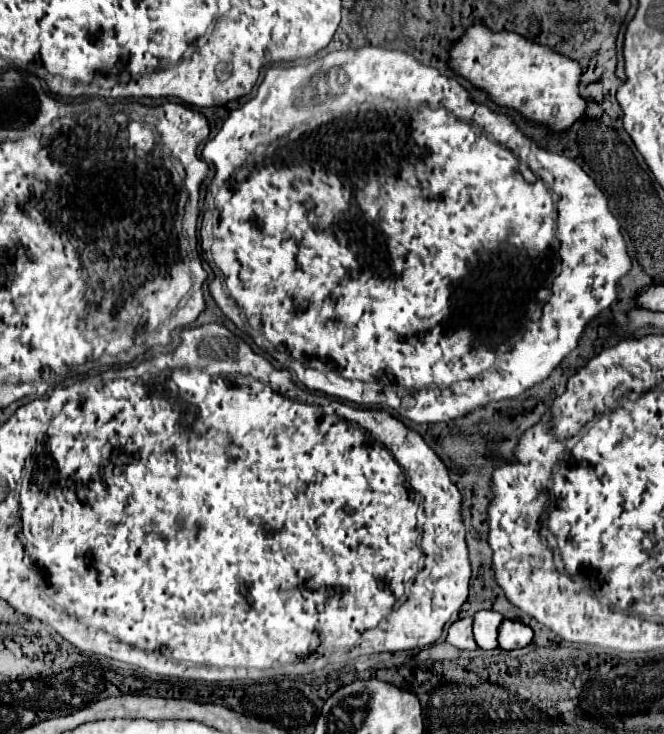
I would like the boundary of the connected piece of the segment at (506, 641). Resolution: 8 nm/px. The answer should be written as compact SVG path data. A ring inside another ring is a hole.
M503 620L499 628L499 648L517 650L525 648L533 640L533 630L517 620Z

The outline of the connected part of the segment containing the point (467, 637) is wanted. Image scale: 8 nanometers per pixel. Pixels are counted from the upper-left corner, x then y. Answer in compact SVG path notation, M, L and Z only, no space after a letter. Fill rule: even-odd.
M471 616L453 622L453 624L449 626L449 630L447 630L447 642L453 644L453 646L459 648L459 650L475 650L477 644L475 644L475 640L473 640L471 626L473 626L473 618L471 618Z

